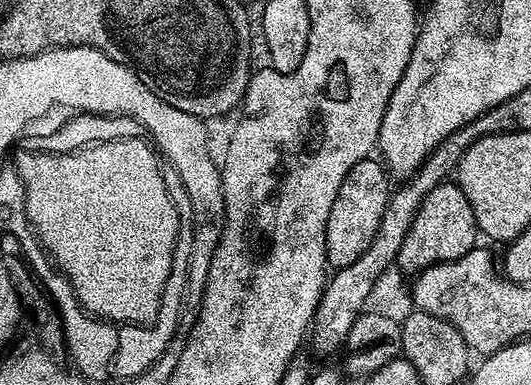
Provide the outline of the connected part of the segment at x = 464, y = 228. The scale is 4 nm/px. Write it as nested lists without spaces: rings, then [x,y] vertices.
[[[449,180],[438,184],[422,200],[422,208],[414,216],[414,224],[410,224],[410,232],[406,232],[406,240],[395,260],[397,267],[419,272],[427,266],[436,266],[439,262],[453,262],[477,249],[478,231],[474,220],[474,208],[470,208],[470,200],[466,200],[466,192],[455,181]]]

